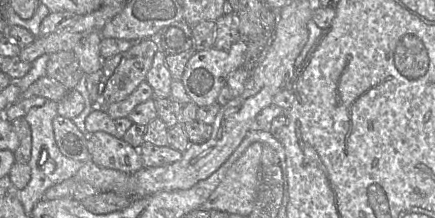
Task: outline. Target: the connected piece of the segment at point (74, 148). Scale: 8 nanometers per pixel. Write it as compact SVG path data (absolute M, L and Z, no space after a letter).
M57 115L53 119L53 131L56 144L64 156L82 163L90 160L86 135L71 119Z

